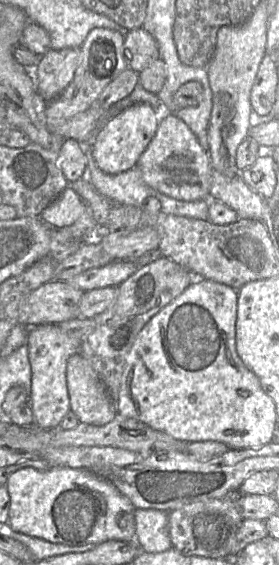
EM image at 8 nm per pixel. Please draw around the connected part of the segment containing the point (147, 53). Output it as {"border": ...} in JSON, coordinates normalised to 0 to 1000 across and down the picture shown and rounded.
{"border":[[[509,48],[480,50],[448,58],[444,96],[459,117],[491,129],[573,103],[559,71]]]}

